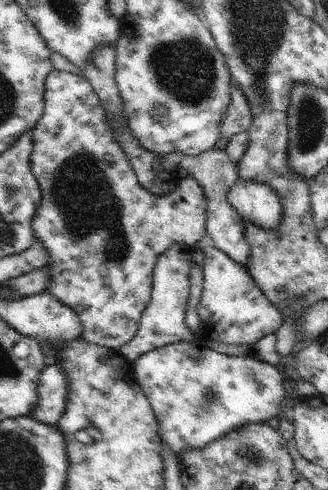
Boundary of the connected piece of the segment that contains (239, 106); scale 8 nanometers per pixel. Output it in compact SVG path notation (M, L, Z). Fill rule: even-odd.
M235 81L230 84L230 91L230 103L221 123L219 140L213 149L226 150L228 140L247 131L253 120L247 95Z

